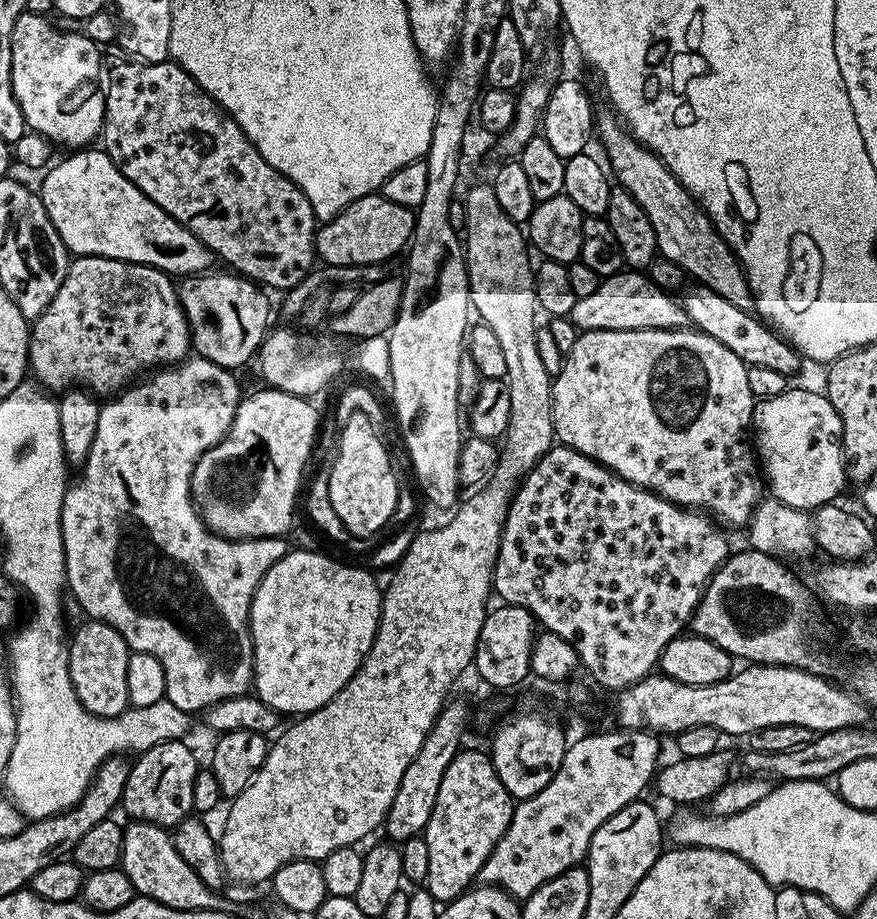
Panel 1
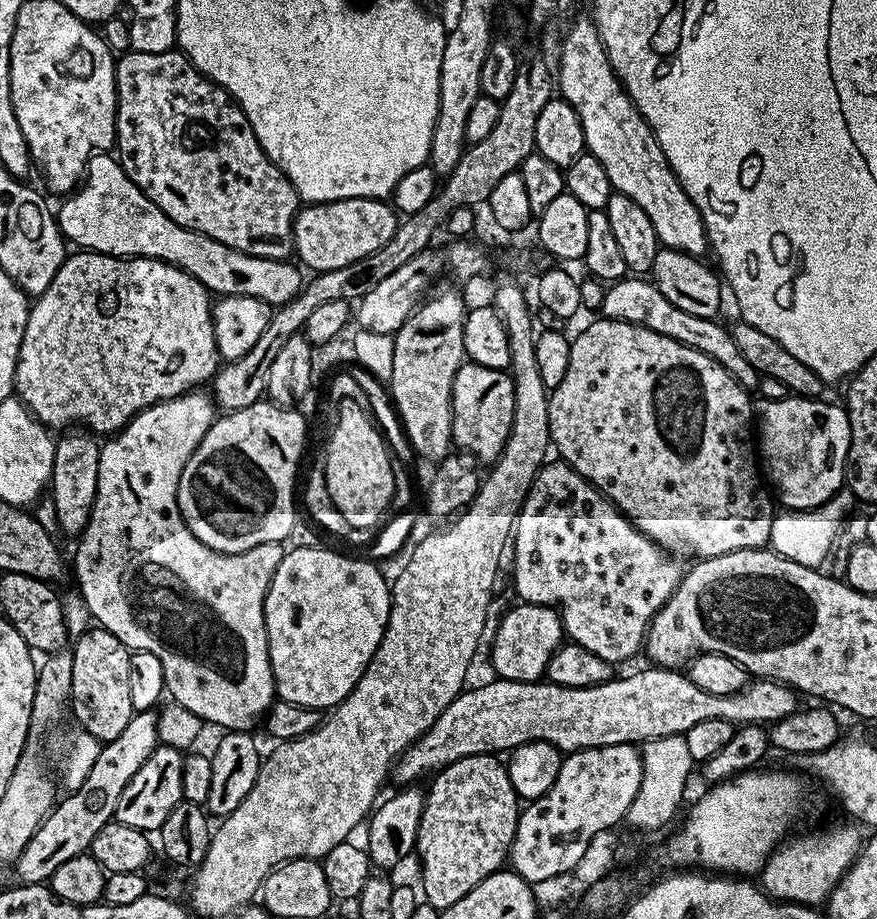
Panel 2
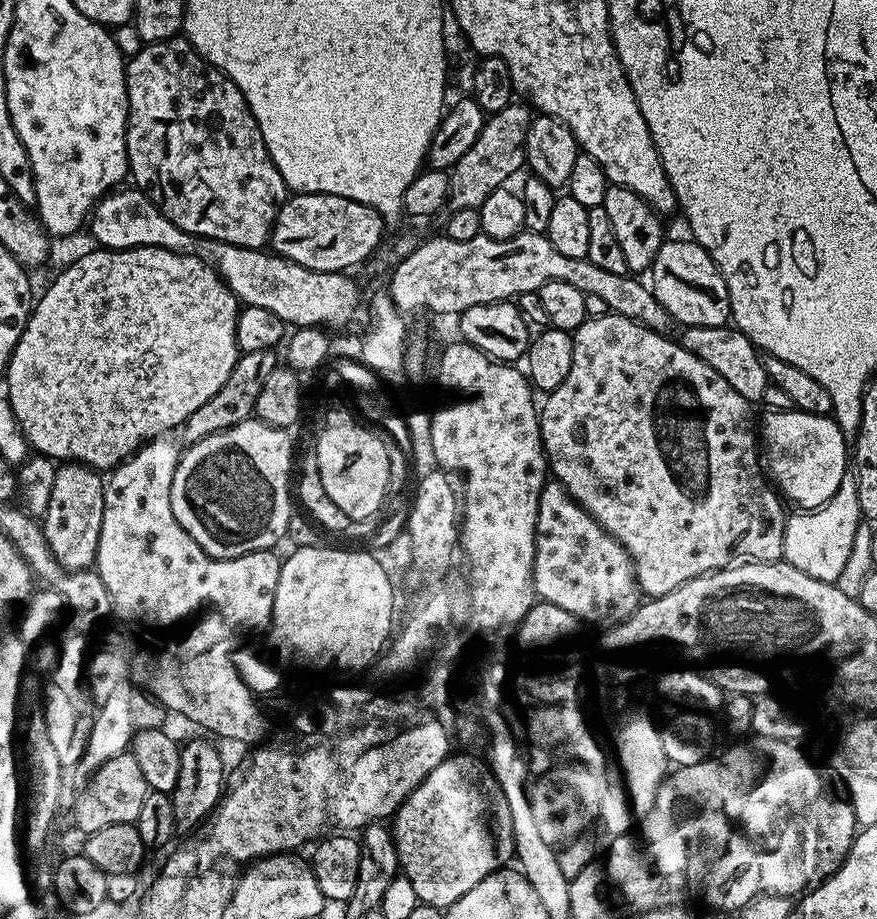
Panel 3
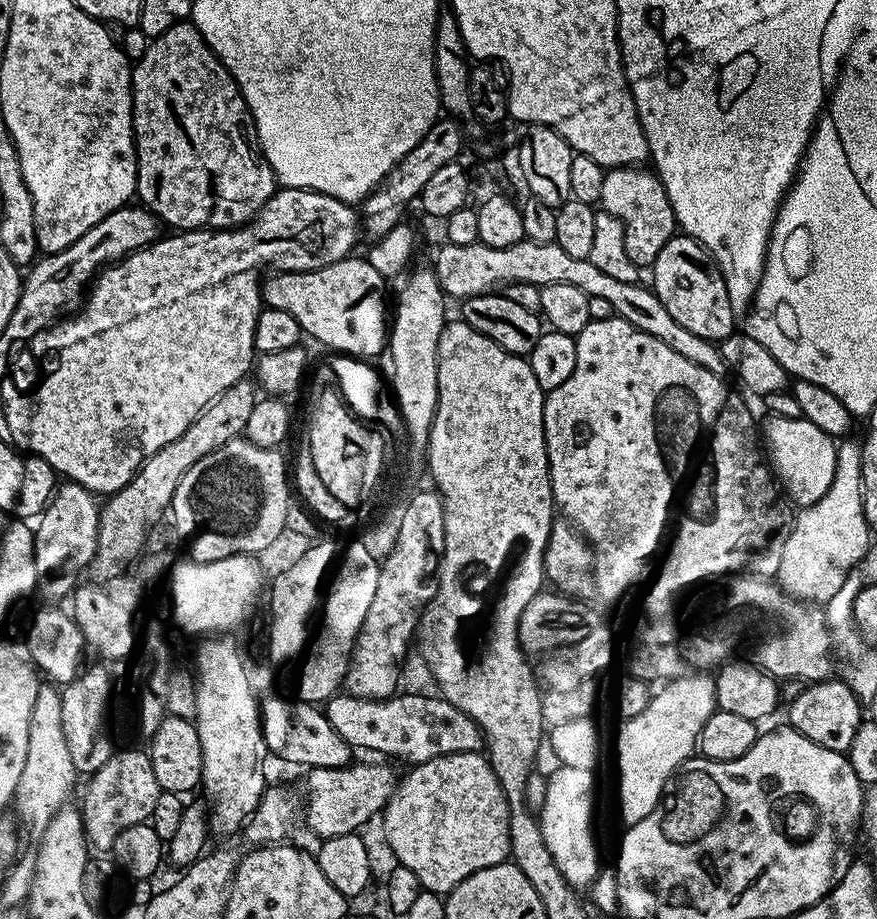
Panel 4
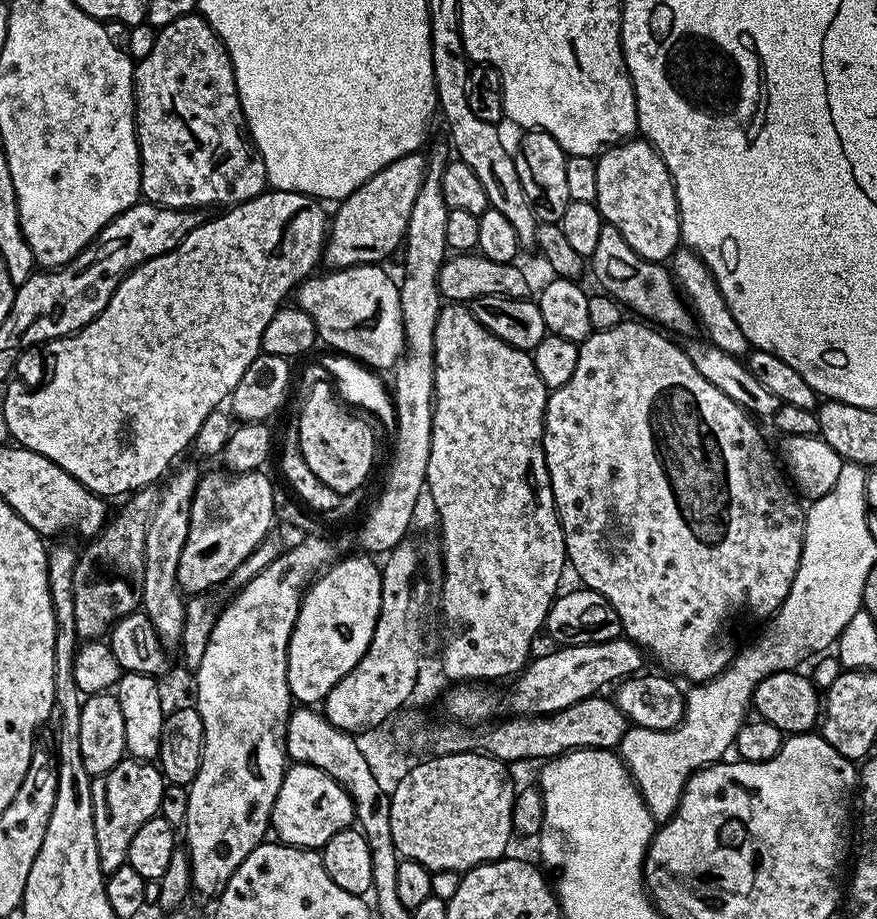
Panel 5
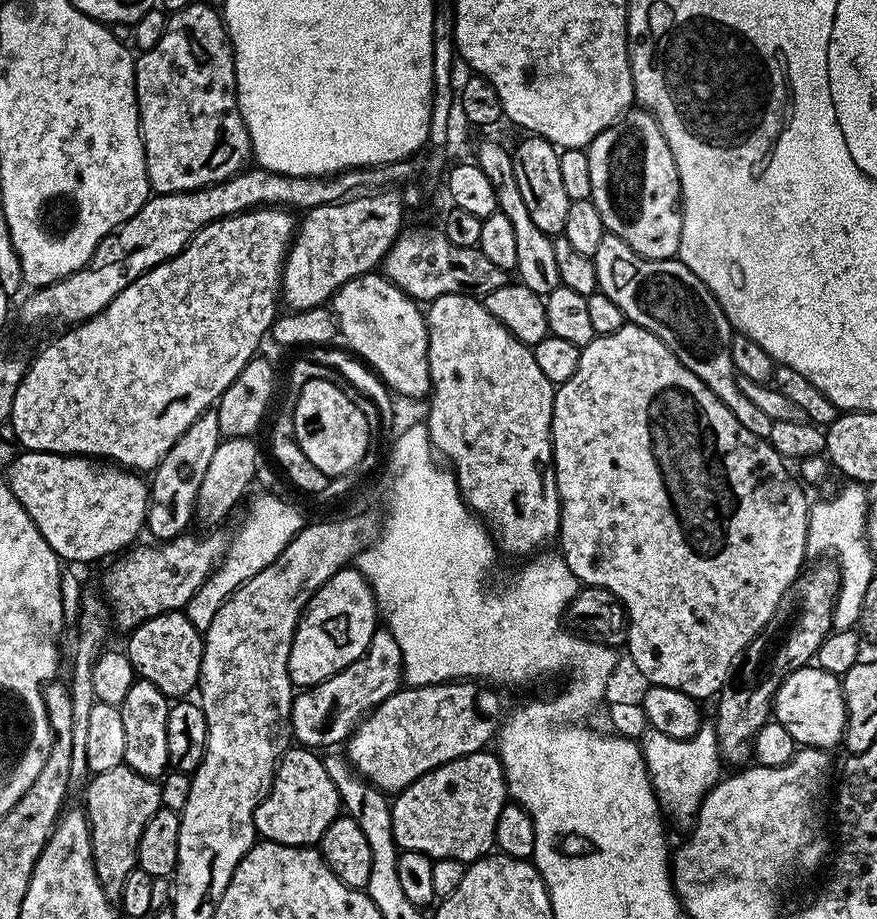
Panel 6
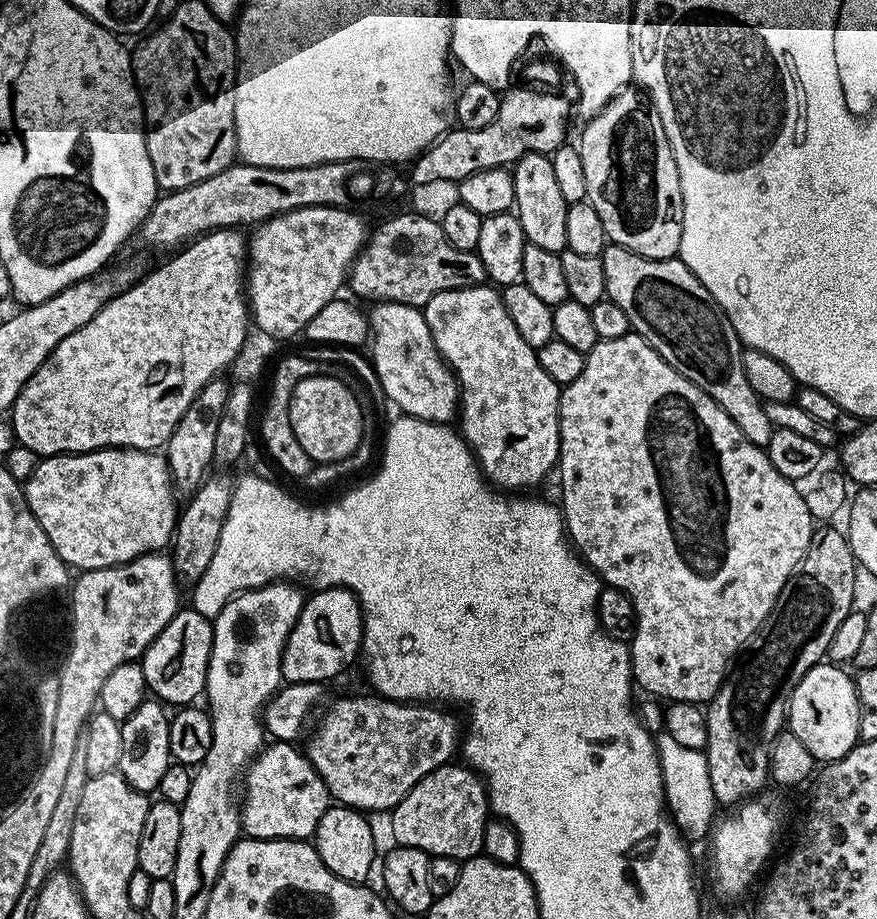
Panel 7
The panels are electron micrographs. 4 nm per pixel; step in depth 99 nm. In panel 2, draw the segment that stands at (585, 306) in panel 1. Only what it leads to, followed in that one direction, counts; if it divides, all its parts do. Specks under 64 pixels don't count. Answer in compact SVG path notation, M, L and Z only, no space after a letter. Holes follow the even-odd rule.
M632 274L623 280L609 283L604 289L602 306L599 315L606 320L621 320L627 324L641 324L643 328L654 330L654 334L662 334L666 338L674 338L674 342L682 342L682 346L690 346L690 350L698 350L706 354L706 358L714 358L718 366L722 366L746 390L760 387L760 373L746 362L742 350L734 343L731 331L719 324L719 319L698 317L688 314L681 307L668 302L658 286L651 279Z

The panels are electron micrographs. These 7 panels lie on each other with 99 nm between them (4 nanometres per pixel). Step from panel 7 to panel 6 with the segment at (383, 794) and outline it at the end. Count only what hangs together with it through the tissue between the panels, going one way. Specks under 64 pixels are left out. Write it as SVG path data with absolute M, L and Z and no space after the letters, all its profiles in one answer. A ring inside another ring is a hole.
M445 682L442 684L427 684L426 686L401 687L399 692L394 693L390 698L386 698L386 702L379 704L369 716L365 716L363 720L357 724L356 729L352 731L351 736L346 741L346 759L368 783L373 784L375 788L379 788L385 794L399 794L404 789L410 787L418 778L422 778L422 774L426 774L430 770L434 770L438 766L442 766L446 762L454 762L458 758L462 758L466 754L474 754L475 752L483 752L489 747L488 744L493 743L494 737L497 735L498 729L502 723L502 711L500 712L500 696L495 687L481 686L476 682Z

